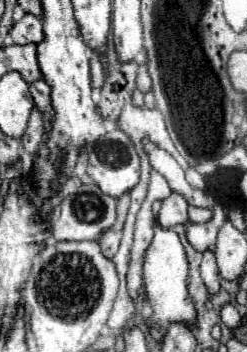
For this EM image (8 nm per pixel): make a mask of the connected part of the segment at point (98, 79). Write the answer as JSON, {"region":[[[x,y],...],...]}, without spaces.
{"region":[[[91,55],[91,83],[93,87],[101,89],[103,87],[103,81],[105,81],[105,75],[103,75],[103,67],[99,63],[99,55]]]}

